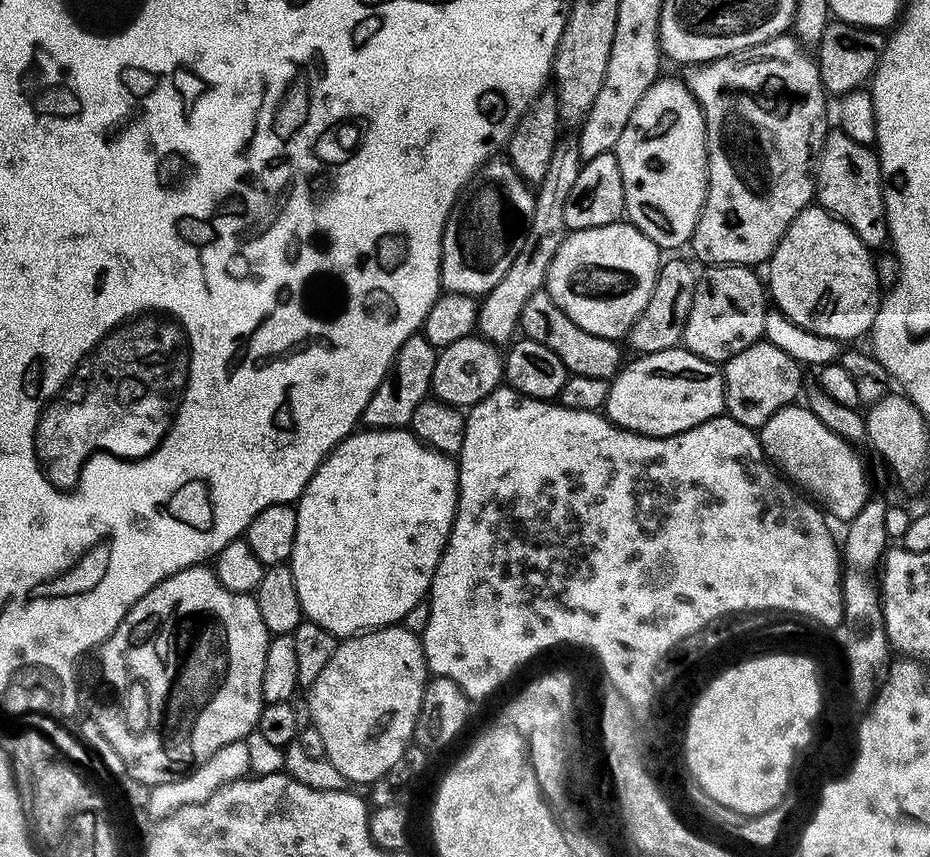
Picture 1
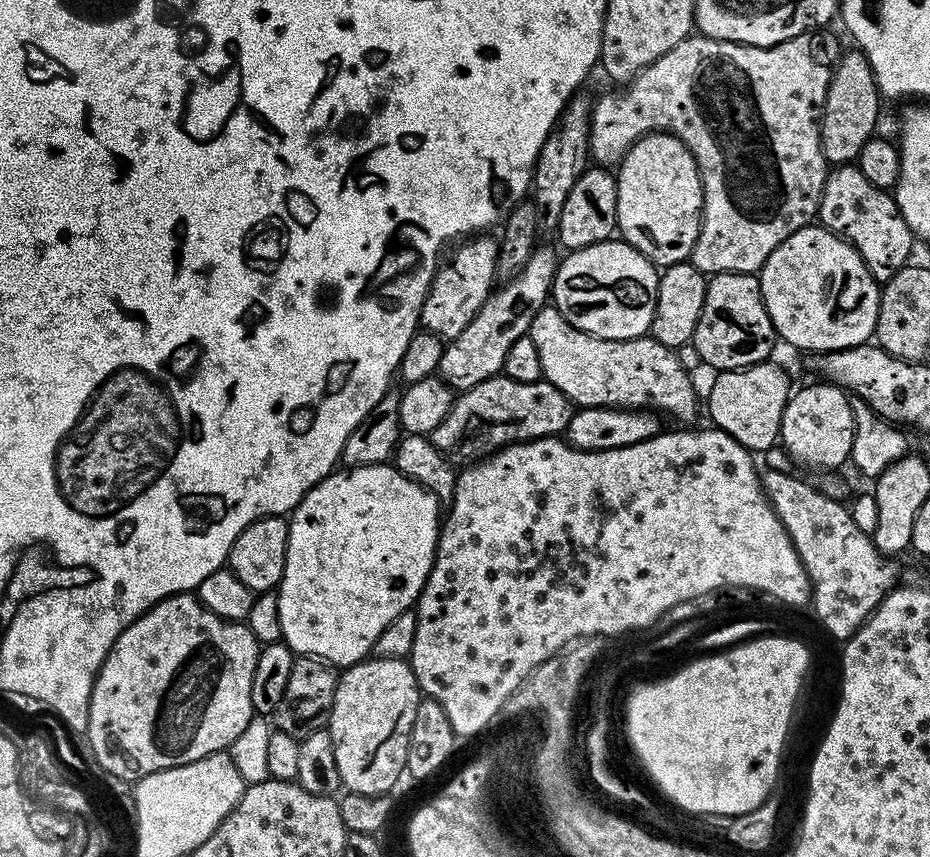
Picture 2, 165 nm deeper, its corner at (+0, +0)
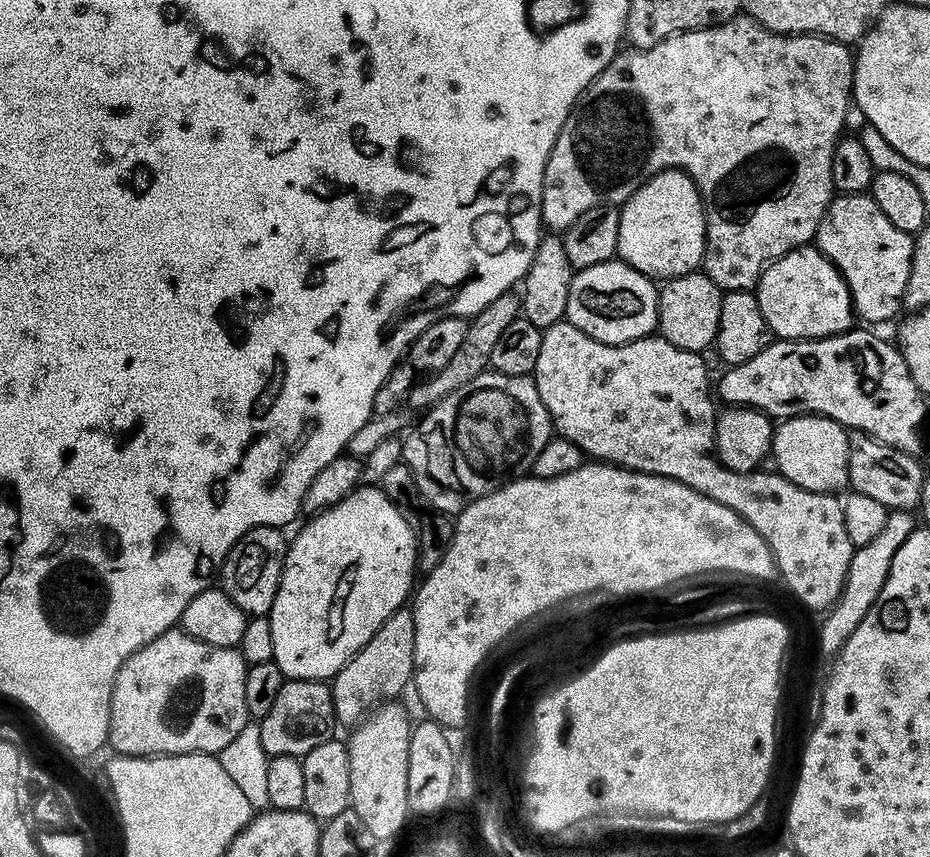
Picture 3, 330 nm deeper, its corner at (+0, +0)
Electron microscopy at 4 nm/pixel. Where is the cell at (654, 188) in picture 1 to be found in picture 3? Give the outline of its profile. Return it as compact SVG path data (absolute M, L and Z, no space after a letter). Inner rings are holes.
M668 168L657 176L651 176L620 208L616 251L619 259L644 276L661 276L661 281L667 282L674 276L695 272L703 265L705 247L704 203L700 201L700 192L696 189L695 182L678 168Z

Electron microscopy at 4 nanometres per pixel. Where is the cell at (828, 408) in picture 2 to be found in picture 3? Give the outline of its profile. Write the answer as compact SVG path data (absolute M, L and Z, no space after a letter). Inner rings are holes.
M801 414L781 419L772 433L771 459L776 459L775 467L781 476L811 492L839 493L840 487L848 484L848 438L850 432L837 420L815 414Z

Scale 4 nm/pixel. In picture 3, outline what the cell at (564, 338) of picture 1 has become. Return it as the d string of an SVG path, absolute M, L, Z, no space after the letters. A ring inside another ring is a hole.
M561 322L543 329L542 350L538 350L538 362L534 379L538 386L538 394L542 394L542 402L546 402L546 410L552 416L555 431L568 440L583 448L589 457L600 462L618 464L622 468L633 468L636 472L650 472L655 476L669 476L672 480L682 481L682 483L703 492L704 495L720 501L728 508L734 510L740 508L748 519L752 520L756 527L760 528L764 535L772 541L772 546L780 557L780 564L784 570L784 575L788 576L792 588L799 592L799 596L804 597L811 610L828 610L839 598L843 589L845 578L847 578L848 566L851 562L854 545L850 542L850 534L846 534L846 518L844 517L844 506L839 495L830 492L811 492L794 482L790 482L785 476L781 476L779 471L772 470L772 473L757 470L755 472L732 472L716 455L716 417L718 415L717 401L714 399L714 392L708 389L708 378L710 371L703 365L699 352L687 352L678 346L674 346L669 340L665 340L659 334L644 336L640 340L635 340L629 344L603 344L594 338L590 338L578 326L567 322Z

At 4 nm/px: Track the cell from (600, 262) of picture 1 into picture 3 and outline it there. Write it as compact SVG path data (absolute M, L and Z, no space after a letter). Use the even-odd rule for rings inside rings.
M619 258L602 262L598 266L581 268L570 282L570 298L566 298L567 323L578 326L590 338L603 344L629 344L657 331L660 319L660 297L658 288L649 277L625 264Z

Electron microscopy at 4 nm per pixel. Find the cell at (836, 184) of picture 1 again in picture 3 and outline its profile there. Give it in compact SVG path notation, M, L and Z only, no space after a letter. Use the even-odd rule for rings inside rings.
M862 192L833 195L828 204L822 222L816 231L815 247L840 271L840 277L846 282L848 293L852 296L852 311L869 325L880 324L888 320L896 311L901 311L906 282L910 282L910 262L912 261L913 237L898 230L898 226L887 220L886 214L878 210L871 195Z

